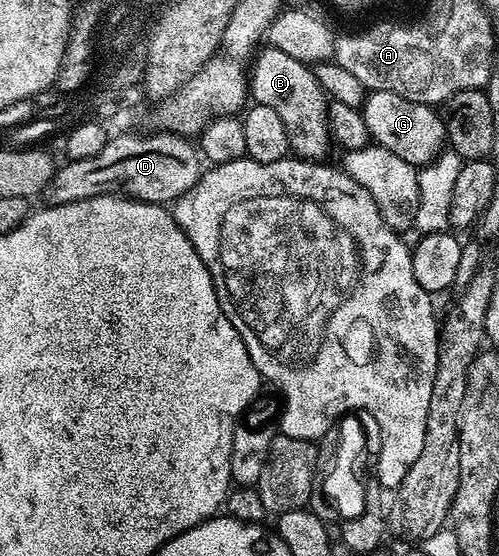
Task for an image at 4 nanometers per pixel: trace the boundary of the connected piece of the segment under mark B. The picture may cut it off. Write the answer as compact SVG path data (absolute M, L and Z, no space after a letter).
M263 47L253 57L252 71L248 76L248 92L253 103L270 106L279 115L286 131L289 151L295 157L311 162L321 161L325 157L322 155L325 154L326 147L331 147L332 144L326 122L328 97L307 65L288 58L288 54L284 54L282 50Z

